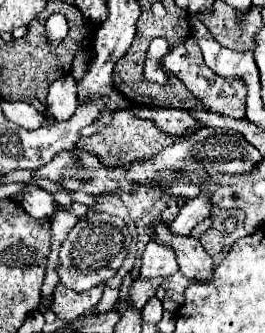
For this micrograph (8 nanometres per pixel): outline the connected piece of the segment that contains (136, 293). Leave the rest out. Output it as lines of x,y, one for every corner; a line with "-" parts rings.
159,279
159,281
135,281
131,285
131,293
129,293
129,299
125,301
125,305
129,307
135,307
135,309
143,309
145,303
155,295
155,289
163,283
165,279

